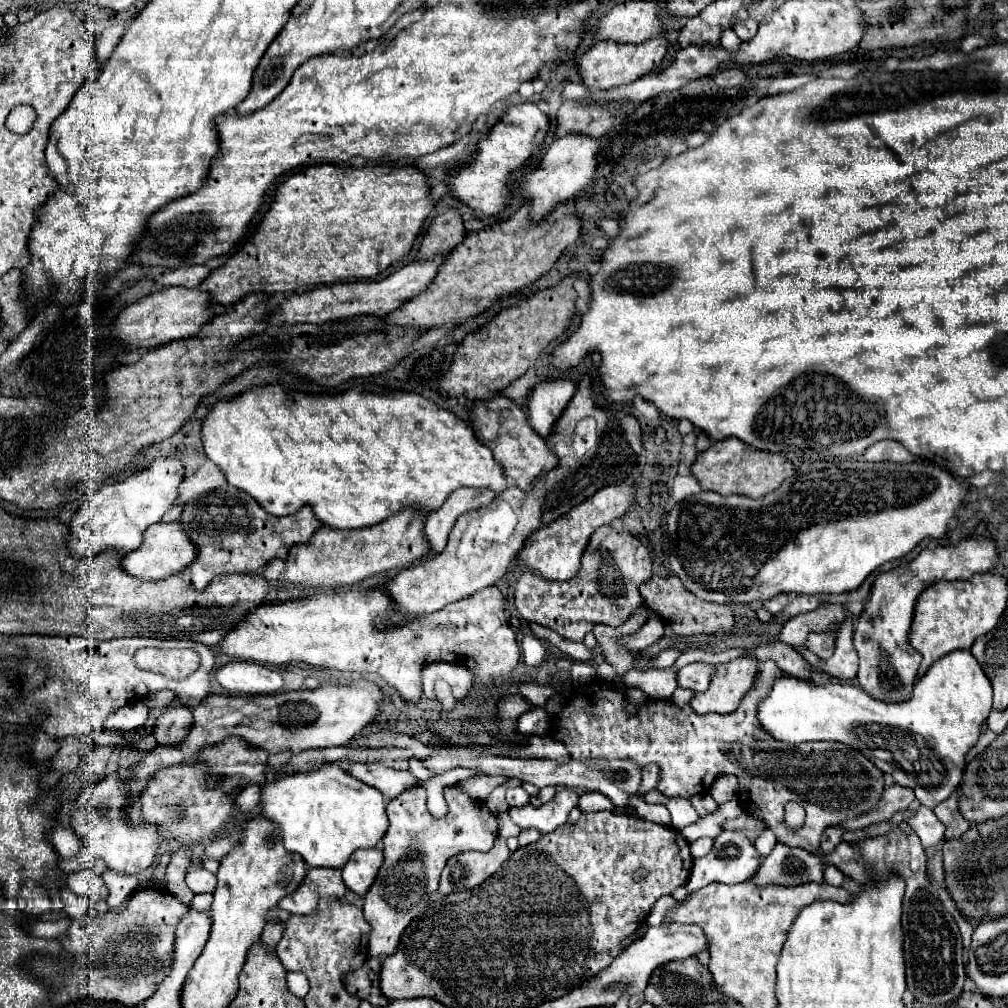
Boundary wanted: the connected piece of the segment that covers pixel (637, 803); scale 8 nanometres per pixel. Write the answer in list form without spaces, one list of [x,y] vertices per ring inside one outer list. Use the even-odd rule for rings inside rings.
[[[633,796],[633,798],[629,800],[629,804],[635,806],[635,808],[637,808],[637,814],[643,814],[643,818],[647,818],[647,820],[653,820],[653,822],[659,822],[659,824],[671,820],[667,808],[661,806],[661,804],[647,804],[647,802],[645,802],[643,798],[639,798],[639,796]]]

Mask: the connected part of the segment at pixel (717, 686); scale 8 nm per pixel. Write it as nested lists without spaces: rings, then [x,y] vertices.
[[[743,654],[727,664],[719,664],[719,672],[713,674],[709,688],[693,696],[691,708],[697,714],[731,714],[737,710],[745,692],[753,686],[757,664],[757,658],[749,654]]]

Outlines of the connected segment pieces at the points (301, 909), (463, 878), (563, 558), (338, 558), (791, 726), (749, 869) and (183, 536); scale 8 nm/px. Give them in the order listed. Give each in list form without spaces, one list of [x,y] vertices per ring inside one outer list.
[[[311,868],[293,896],[287,896],[277,906],[291,914],[315,914],[321,898],[341,900],[347,894],[347,886],[341,880],[337,868]]]
[[[497,838],[495,848],[491,852],[461,852],[453,858],[447,860],[443,874],[441,874],[441,884],[439,892],[443,896],[461,892],[467,888],[475,888],[483,884],[489,876],[493,876],[501,864],[511,856],[507,850],[505,838]]]
[[[615,482],[613,486],[603,486],[593,496],[583,500],[577,508],[573,508],[567,514],[563,514],[561,518],[557,518],[553,524],[533,532],[533,536],[529,536],[525,540],[519,560],[523,560],[533,572],[545,574],[549,580],[553,580],[553,578],[569,580],[569,578],[577,576],[577,572],[581,568],[581,556],[587,548],[591,534],[599,526],[605,526],[611,520],[623,516],[635,502],[635,490],[637,490],[635,484],[631,484],[631,482]]]
[[[405,506],[395,516],[367,528],[337,530],[323,526],[311,536],[307,544],[295,544],[289,548],[289,554],[283,562],[269,562],[263,568],[263,576],[267,580],[289,582],[293,586],[345,586],[357,584],[385,570],[407,568],[411,562],[423,558],[429,552],[429,540],[423,530],[427,514],[429,512],[421,512],[417,506]]]
[[[955,650],[933,664],[929,672],[925,672],[925,676],[915,684],[911,698],[901,704],[879,702],[853,684],[809,684],[807,680],[783,674],[775,680],[771,694],[761,702],[759,722],[765,730],[769,730],[769,734],[773,734],[773,738],[789,744],[811,740],[845,742],[865,752],[865,756],[869,756],[869,760],[873,760],[873,764],[877,764],[877,768],[881,768],[885,774],[891,774],[897,784],[913,788],[923,806],[935,808],[959,786],[965,768],[965,754],[979,740],[979,730],[989,716],[992,701],[991,682],[973,654],[969,650]]]
[[[725,830],[715,838],[713,850],[703,856],[703,858],[695,858],[693,862],[693,870],[689,874],[689,880],[685,884],[685,888],[689,892],[699,890],[703,886],[707,886],[709,882],[723,882],[723,884],[737,884],[737,882],[745,882],[749,880],[749,876],[753,876],[757,872],[761,864],[761,854],[757,852],[757,848],[753,846],[753,842],[743,834],[743,832],[731,832]]]
[[[157,522],[145,530],[141,548],[129,552],[121,564],[131,576],[137,576],[141,580],[163,580],[165,576],[187,570],[195,562],[197,554],[199,550],[189,540],[189,534],[181,522]]]

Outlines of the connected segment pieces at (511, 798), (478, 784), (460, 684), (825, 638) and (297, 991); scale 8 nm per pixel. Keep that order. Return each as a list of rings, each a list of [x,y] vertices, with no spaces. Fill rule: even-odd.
[[[521,786],[507,788],[505,798],[507,798],[507,804],[509,806],[525,806],[525,804],[529,804],[529,794]]]
[[[473,776],[473,778],[467,778],[467,780],[461,780],[455,784],[455,788],[461,788],[467,796],[475,798],[475,800],[485,800],[491,790],[499,784],[503,784],[507,778],[503,776]]]
[[[437,662],[437,664],[431,664],[429,668],[425,668],[425,672],[423,672],[423,690],[435,690],[435,682],[439,678],[445,680],[451,686],[455,698],[465,698],[471,684],[473,684],[473,676],[467,668]]]
[[[809,634],[807,648],[813,650],[819,658],[831,658],[833,648],[835,648],[835,636],[833,634]]]
[[[297,972],[287,974],[287,986],[299,998],[303,998],[309,992],[309,982],[305,978],[301,978],[301,974],[297,974]]]

